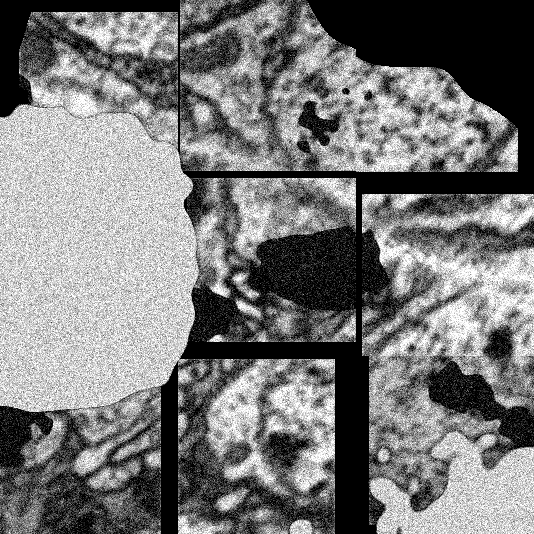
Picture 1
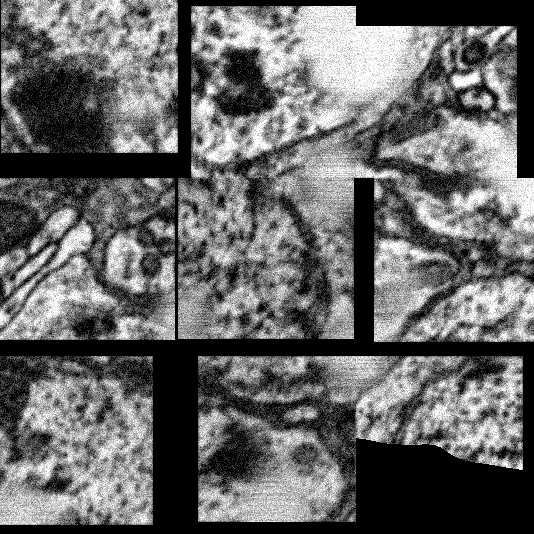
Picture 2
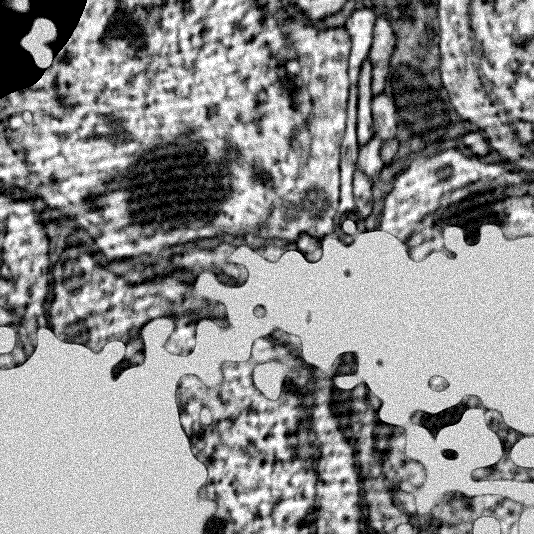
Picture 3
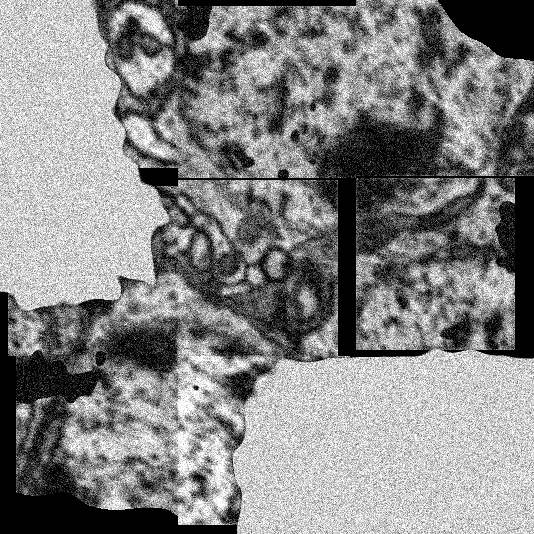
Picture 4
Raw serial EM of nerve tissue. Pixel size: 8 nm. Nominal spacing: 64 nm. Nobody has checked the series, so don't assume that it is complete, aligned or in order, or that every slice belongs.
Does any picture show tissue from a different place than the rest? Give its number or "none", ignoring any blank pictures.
none

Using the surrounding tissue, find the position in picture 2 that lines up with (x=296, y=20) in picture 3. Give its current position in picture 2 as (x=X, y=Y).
(x=123, y=292)

